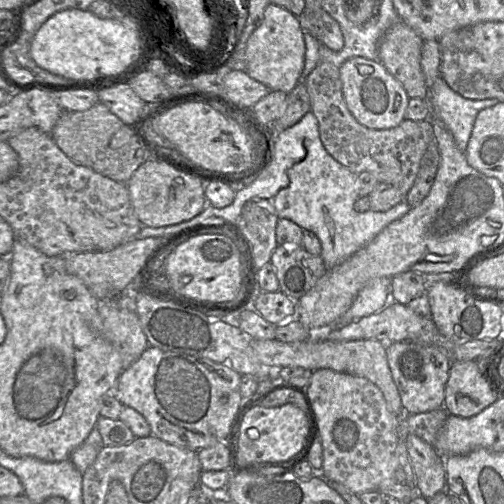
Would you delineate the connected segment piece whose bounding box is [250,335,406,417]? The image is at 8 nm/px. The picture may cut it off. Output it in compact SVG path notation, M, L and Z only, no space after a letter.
M313 335L307 340L294 342L281 342L277 339L251 338L250 346L259 361L273 371L285 366L298 366L311 371L329 368L337 372L367 378L382 391L387 406L393 414L397 417L403 417L406 414L388 364L386 343L371 339L332 341Z

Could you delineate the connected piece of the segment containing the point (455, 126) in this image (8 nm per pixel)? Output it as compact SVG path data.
M441 76L432 85L432 101L435 115L450 130L462 152L466 151L477 114L499 102L497 98L464 98L453 91Z

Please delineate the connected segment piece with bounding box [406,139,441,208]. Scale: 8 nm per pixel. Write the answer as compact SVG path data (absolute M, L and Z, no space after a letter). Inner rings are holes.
M432 140L423 154L420 167L413 186L406 195L406 202L410 207L418 206L430 192L434 183L441 155L436 140Z

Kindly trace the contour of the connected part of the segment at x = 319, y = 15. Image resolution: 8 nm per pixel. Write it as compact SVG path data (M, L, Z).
M322 8L313 12L304 12L298 16L304 32L309 32L320 43L333 51L340 51L344 38L338 22Z

